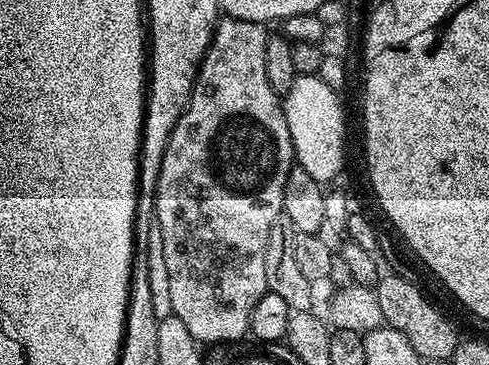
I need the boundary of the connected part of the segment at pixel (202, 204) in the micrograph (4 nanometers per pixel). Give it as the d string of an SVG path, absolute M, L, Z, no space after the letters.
M220 17L215 23L215 35L211 37L211 46L207 55L199 64L199 74L195 78L195 87L191 93L189 104L171 130L165 148L165 156L161 160L161 172L157 180L156 204L157 220L163 233L164 256L166 271L169 272L170 299L172 313L193 332L196 342L200 344L238 343L242 334L250 331L250 318L253 310L268 292L267 289L267 245L273 240L271 229L275 221L280 221L283 212L283 193L285 180L289 180L289 172L296 165L293 140L289 136L289 124L285 124L285 112L281 95L273 92L273 84L269 84L269 76L265 76L265 48L269 37L268 27L262 22L253 20L237 20L236 18Z

